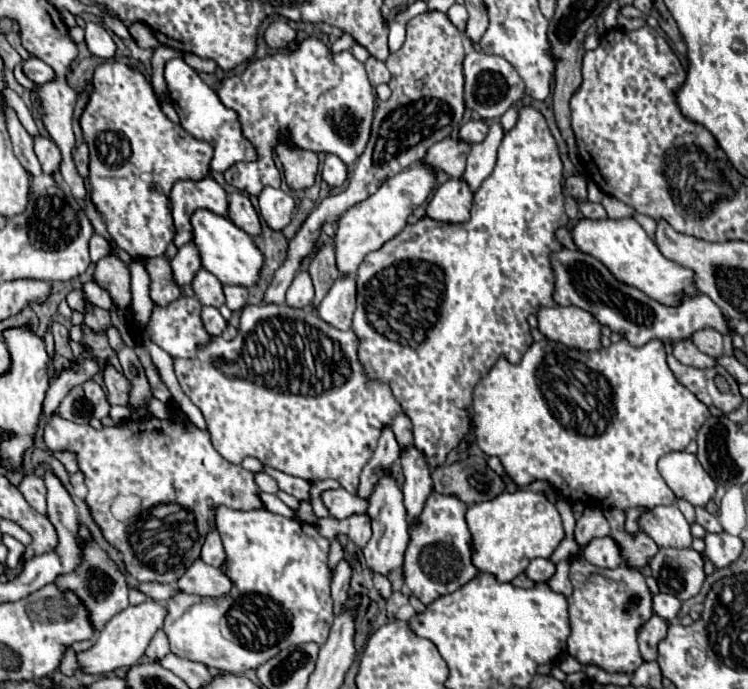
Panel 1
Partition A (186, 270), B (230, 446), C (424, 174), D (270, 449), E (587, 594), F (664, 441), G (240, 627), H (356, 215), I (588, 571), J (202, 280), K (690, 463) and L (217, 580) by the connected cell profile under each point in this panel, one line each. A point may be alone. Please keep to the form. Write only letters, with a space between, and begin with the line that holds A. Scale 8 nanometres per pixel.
A
B D
C H
E I
F
G
J
K
L

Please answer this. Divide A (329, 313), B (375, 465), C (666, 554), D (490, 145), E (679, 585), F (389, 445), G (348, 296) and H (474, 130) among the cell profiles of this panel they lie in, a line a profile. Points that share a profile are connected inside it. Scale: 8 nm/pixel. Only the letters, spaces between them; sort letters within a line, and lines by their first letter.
A G
B F
C E
D
H

